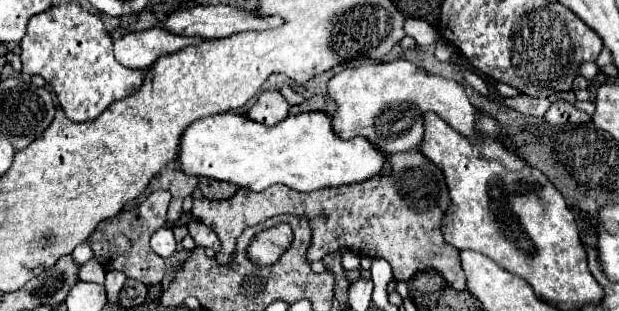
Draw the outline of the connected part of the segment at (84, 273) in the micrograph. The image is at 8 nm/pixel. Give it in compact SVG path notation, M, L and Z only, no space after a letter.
M91 259L83 264L78 273L78 279L84 282L94 282L104 285L105 271L103 266L96 259Z

